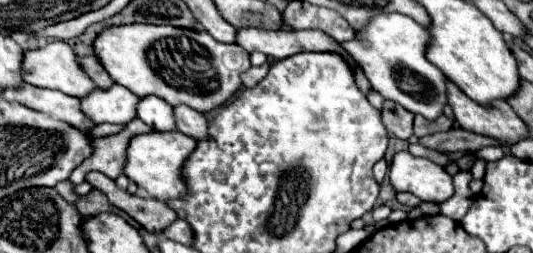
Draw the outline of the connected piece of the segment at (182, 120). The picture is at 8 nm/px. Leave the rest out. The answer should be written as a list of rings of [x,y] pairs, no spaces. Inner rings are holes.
[[[176,106],[174,108],[174,120],[176,120],[176,130],[180,130],[186,136],[192,136],[194,140],[202,140],[208,132],[208,122],[204,114],[192,110],[190,106]]]

